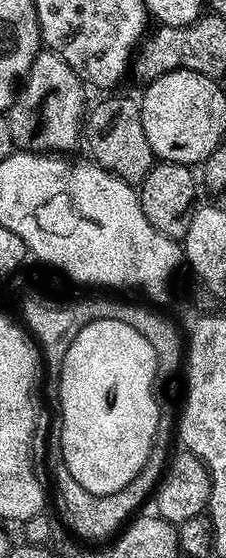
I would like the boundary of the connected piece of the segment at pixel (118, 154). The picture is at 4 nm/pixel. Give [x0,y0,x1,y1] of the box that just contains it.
[84,96,156,186]

